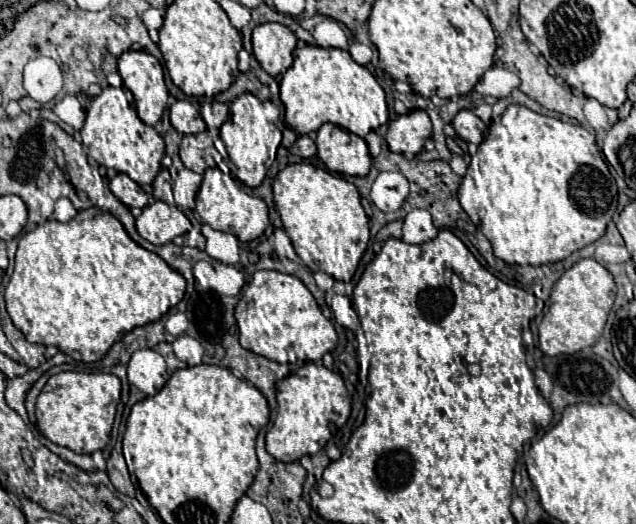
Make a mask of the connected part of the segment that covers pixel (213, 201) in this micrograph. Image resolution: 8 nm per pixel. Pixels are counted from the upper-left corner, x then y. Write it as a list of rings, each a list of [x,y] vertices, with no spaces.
[[[217,167],[207,169],[203,173],[203,183],[201,183],[201,189],[197,193],[197,207],[195,207],[195,211],[199,213],[203,223],[211,225],[217,231],[233,233],[239,241],[253,241],[253,239],[257,239],[269,225],[265,201],[241,191],[239,183],[231,175],[221,173],[221,169],[217,169]]]

